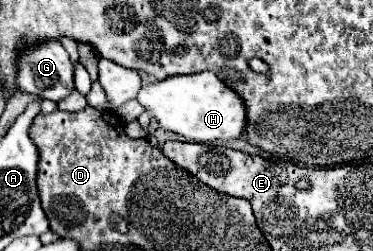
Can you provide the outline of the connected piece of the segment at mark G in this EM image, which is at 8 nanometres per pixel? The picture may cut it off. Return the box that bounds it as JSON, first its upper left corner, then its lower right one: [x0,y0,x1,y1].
[16,40,72,100]

